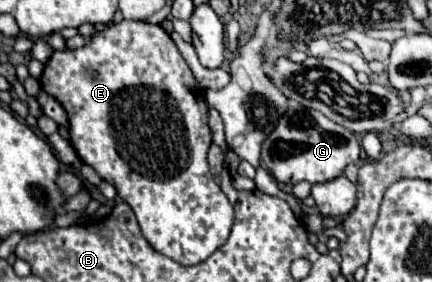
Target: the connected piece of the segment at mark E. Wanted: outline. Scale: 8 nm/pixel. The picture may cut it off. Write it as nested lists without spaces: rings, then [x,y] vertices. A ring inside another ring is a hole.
[[[123,19],[95,33],[87,47],[55,51],[45,63],[41,83],[43,91],[53,95],[67,111],[71,145],[79,159],[115,185],[119,197],[135,211],[141,233],[155,251],[181,265],[197,265],[227,241],[233,225],[233,207],[213,181],[207,163],[211,129],[205,93],[161,25]]]

